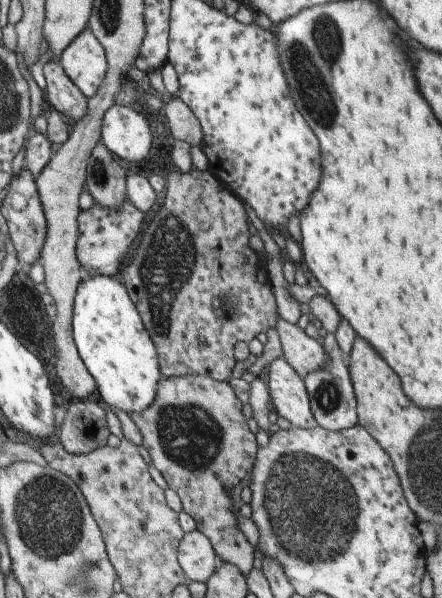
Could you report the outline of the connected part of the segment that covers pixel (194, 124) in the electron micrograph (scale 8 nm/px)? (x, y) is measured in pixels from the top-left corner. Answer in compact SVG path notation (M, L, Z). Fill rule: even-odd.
M175 97L165 105L161 116L164 117L167 135L189 146L199 145L201 140L199 123L186 104Z

